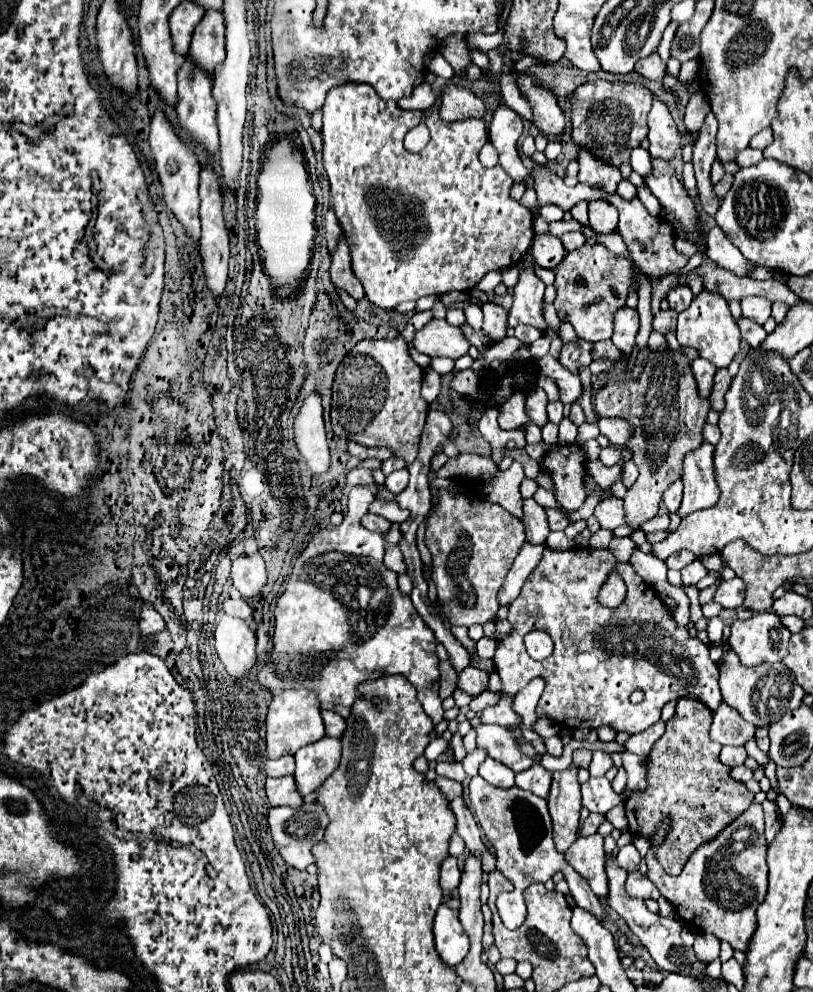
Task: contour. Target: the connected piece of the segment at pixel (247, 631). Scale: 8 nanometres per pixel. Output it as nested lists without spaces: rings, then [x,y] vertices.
[[[223,614],[215,628],[215,650],[227,672],[235,678],[245,676],[255,664],[255,632],[245,620]]]

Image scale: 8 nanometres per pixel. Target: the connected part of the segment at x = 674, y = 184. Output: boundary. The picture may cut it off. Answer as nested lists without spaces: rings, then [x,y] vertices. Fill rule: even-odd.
[[[653,160],[653,174],[647,176],[645,182],[649,190],[653,192],[653,196],[657,196],[657,200],[661,202],[665,212],[675,216],[675,220],[679,222],[679,228],[683,228],[687,238],[707,256],[707,244],[703,244],[705,238],[699,232],[697,210],[695,210],[693,198],[685,190],[683,182],[677,180],[671,164],[663,160]]]

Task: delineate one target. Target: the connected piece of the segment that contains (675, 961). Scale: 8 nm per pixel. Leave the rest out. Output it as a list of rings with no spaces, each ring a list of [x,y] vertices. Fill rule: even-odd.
[[[607,856],[607,876],[609,876],[609,894],[607,894],[607,902],[609,906],[625,920],[625,924],[629,926],[629,930],[641,940],[641,944],[649,950],[651,958],[657,962],[657,966],[661,970],[669,970],[669,972],[677,972],[677,974],[691,974],[691,976],[707,976],[703,972],[705,964],[699,962],[695,958],[695,952],[693,948],[687,948],[683,942],[681,942],[681,936],[679,936],[679,922],[673,920],[673,918],[661,918],[659,914],[653,914],[647,910],[647,906],[643,904],[643,900],[633,900],[625,894],[625,878],[627,878],[627,872],[617,864],[615,856]]]

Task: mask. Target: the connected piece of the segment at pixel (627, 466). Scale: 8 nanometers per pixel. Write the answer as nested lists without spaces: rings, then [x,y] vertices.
[[[623,460],[622,480],[627,488],[631,488],[631,484],[637,480],[637,468],[632,461]]]

